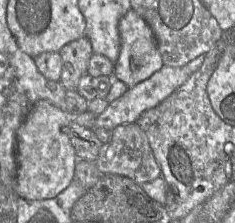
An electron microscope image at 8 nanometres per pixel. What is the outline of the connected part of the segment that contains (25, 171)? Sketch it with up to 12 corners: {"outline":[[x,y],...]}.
{"outline":[[37,101],[16,134],[16,191],[52,199],[78,161],[71,117]]}

